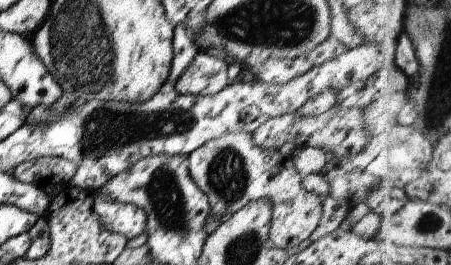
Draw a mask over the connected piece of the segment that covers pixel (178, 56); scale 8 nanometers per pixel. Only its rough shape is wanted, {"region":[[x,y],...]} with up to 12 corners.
{"region":[[173,26],[172,61],[161,91],[174,89],[198,49],[191,31]]}

